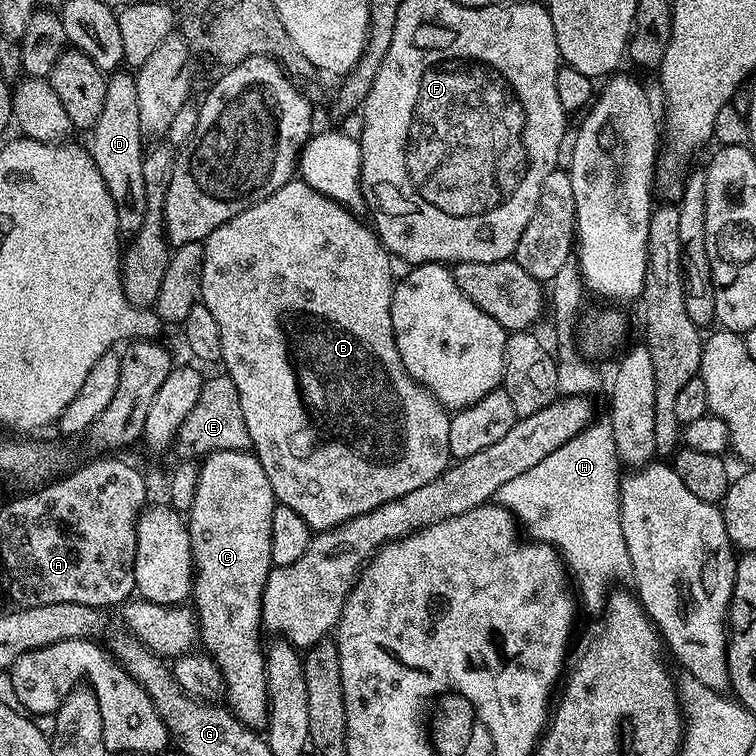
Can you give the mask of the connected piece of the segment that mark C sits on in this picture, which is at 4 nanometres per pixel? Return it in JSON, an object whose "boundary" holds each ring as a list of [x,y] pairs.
{"boundary":[[[222,450],[221,452],[209,452],[203,457],[198,474],[198,491],[194,493],[194,506],[186,514],[188,533],[190,534],[190,546],[192,547],[192,567],[194,579],[192,582],[191,603],[194,605],[196,623],[198,625],[198,640],[203,651],[207,653],[217,665],[224,680],[223,699],[226,707],[232,715],[239,718],[248,728],[263,729],[268,723],[268,690],[266,688],[266,666],[264,665],[265,649],[260,648],[260,632],[262,633],[262,621],[260,607],[262,606],[262,594],[268,581],[268,576],[274,567],[270,558],[270,522],[274,518],[274,510],[277,506],[277,498],[270,486],[270,478],[266,478],[266,470],[262,470],[262,462],[251,451],[235,452],[234,450]]]}

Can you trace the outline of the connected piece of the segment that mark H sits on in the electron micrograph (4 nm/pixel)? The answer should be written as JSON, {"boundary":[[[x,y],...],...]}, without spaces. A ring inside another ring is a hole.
{"boundary":[[[600,415],[588,425],[586,430],[563,443],[557,450],[542,458],[533,469],[518,474],[513,481],[506,482],[495,494],[495,501],[516,517],[523,531],[537,543],[551,545],[561,555],[569,573],[574,574],[578,584],[578,598],[581,607],[590,616],[604,611],[604,604],[610,585],[616,580],[627,581],[632,574],[630,554],[623,537],[620,506],[621,477],[619,456],[614,442],[611,419]]]}

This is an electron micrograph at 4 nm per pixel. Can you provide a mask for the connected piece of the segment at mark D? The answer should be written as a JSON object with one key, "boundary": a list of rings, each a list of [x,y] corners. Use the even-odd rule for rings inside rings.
{"boundary":[[[117,70],[107,77],[106,99],[102,115],[90,130],[90,151],[110,198],[114,198],[118,210],[118,226],[121,233],[134,234],[146,218],[146,178],[142,178],[142,162],[146,151],[146,137],[138,118],[138,86],[131,71]]]}

